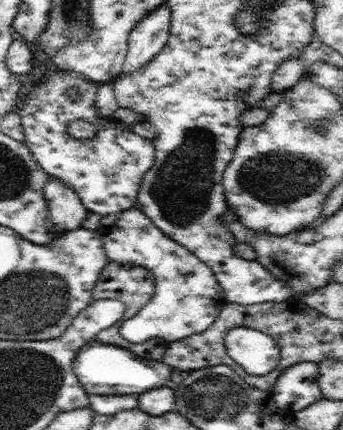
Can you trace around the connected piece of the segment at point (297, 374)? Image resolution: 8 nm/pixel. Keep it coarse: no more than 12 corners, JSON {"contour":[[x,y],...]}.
{"contour":[[315,362],[283,370],[271,392],[291,414],[323,399]]}

